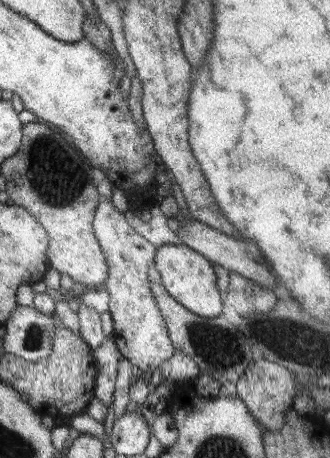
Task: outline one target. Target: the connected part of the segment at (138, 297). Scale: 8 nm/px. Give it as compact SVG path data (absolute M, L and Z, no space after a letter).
M111 201L97 203L92 228L108 268L104 288L109 294L107 311L113 322L112 339L118 352L130 361L138 375L150 374L176 351L149 287L148 266L153 262L156 248L132 230Z

